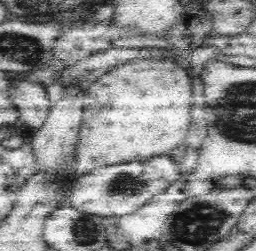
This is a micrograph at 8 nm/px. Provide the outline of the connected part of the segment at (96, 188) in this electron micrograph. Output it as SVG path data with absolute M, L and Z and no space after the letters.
M164 155L142 162L104 164L78 177L69 205L93 215L123 217L146 205L154 195L165 191L179 178L177 166Z

